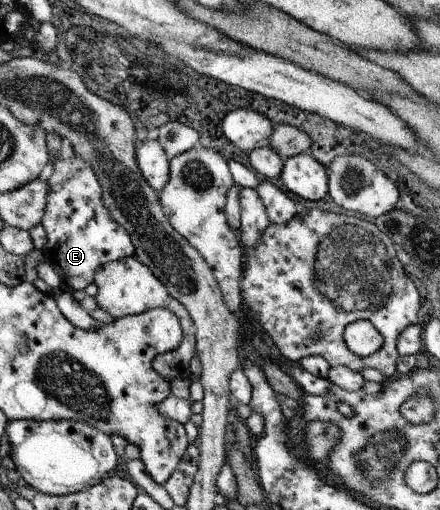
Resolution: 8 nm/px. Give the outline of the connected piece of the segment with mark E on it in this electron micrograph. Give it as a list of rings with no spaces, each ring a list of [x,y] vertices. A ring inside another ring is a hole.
[[[75,153],[67,160],[58,155],[52,162],[52,175],[46,181],[50,188],[48,204],[41,222],[47,234],[47,241],[43,248],[44,257],[52,265],[57,285],[70,291],[84,290],[90,282],[95,282],[95,276],[102,266],[116,259],[132,256],[136,252],[136,247],[129,232],[126,232],[126,229],[113,219],[112,213],[105,207],[101,183],[91,164]]]

